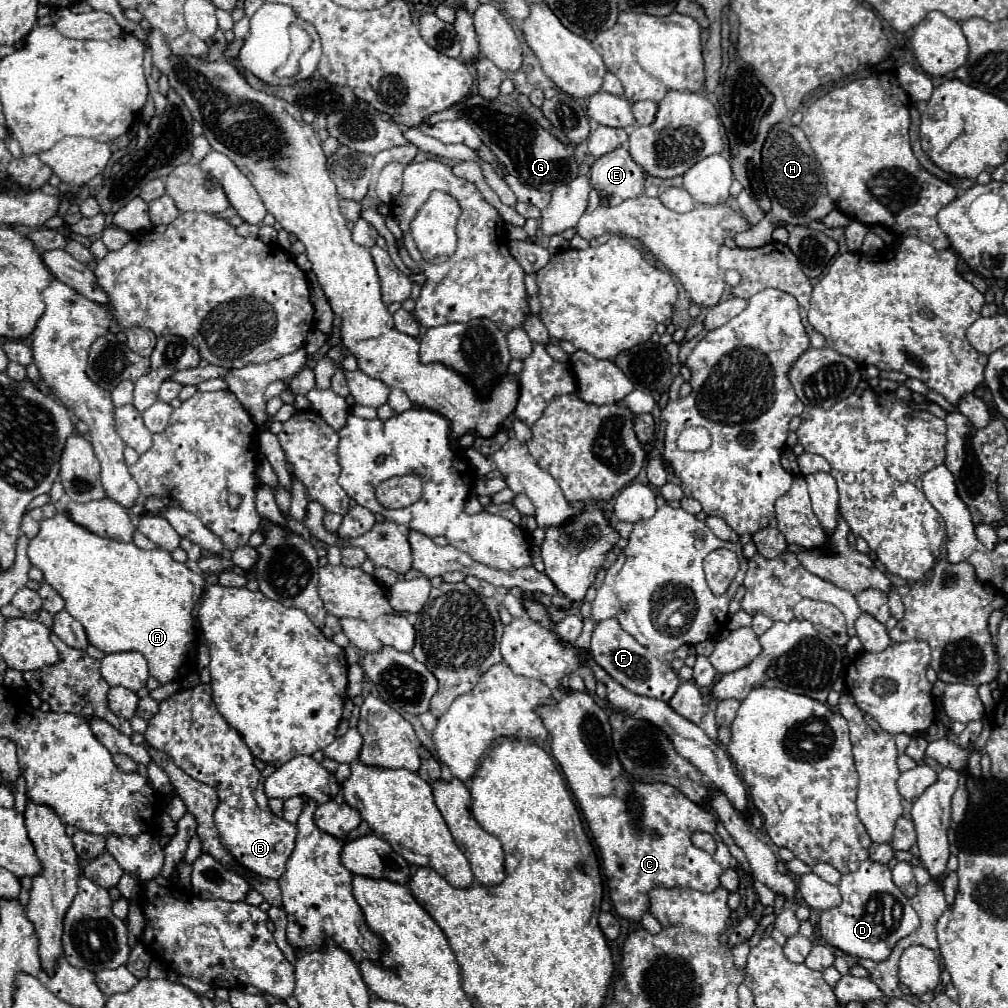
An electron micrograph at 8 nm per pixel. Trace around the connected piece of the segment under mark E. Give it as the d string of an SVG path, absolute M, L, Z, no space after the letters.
M621 146L595 160L589 174L593 188L599 192L599 196L607 196L611 206L637 198L645 192L645 172L631 158L627 146Z

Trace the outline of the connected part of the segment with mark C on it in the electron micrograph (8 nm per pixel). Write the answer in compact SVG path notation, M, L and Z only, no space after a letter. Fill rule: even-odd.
M559 686L557 690L561 696L557 696L553 704L537 706L535 712L551 734L551 755L558 762L564 778L569 782L569 788L575 800L579 802L583 816L591 828L591 834L599 846L600 857L603 858L603 870L607 876L610 900L613 900L617 914L621 918L639 922L641 914L647 912L649 908L647 892L655 886L665 886L665 888L681 886L681 888L691 888L699 892L713 892L713 888L719 886L719 874L725 868L737 866L737 860L731 856L727 844L717 834L717 818L711 816L711 812L707 812L705 808L681 796L681 792L677 792L677 788L669 784L633 782L631 776L621 768L617 754L613 750L607 710L597 706L595 700L587 692L567 690L563 686ZM695 830L715 836L715 842L717 842L715 856L691 844L691 834Z

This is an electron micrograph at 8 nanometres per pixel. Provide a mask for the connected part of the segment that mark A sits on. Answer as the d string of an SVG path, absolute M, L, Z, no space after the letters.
M65 514L43 520L39 534L29 542L29 560L37 566L45 582L51 584L65 600L65 610L77 618L89 638L89 644L111 652L141 652L149 664L151 676L159 684L181 682L197 666L197 630L191 612L205 592L201 574L191 572L185 564L175 562L163 548L141 550L131 542L117 542L91 534L89 530L73 524Z

